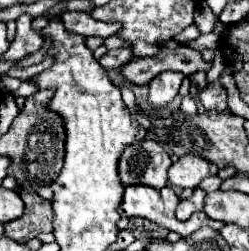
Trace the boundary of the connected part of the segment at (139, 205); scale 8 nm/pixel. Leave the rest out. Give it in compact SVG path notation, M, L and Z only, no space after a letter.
M128 185L118 213L122 217L142 217L156 225L168 227L178 235L190 235L198 227L208 226L216 231L224 227L220 221L212 221L203 211L193 214L188 221L178 221L174 211L178 205L178 195L170 189L154 189L148 185Z

